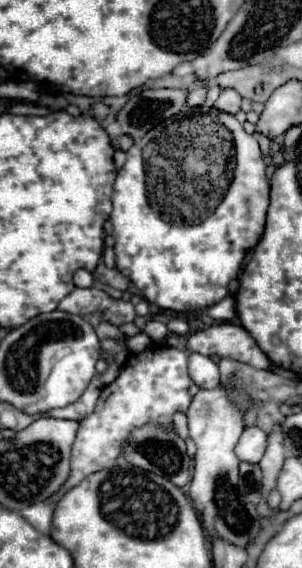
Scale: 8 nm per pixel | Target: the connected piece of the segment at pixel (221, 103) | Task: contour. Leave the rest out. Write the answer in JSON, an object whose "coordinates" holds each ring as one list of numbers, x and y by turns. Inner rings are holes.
{"coordinates":[[226,88,226,90,222,90,222,94,218,96,218,100,216,100,216,108,218,110,224,110,224,112,230,112,230,114,236,114,238,110,240,110,240,100,242,100,242,96,236,92,236,90,232,90,232,88]]}

